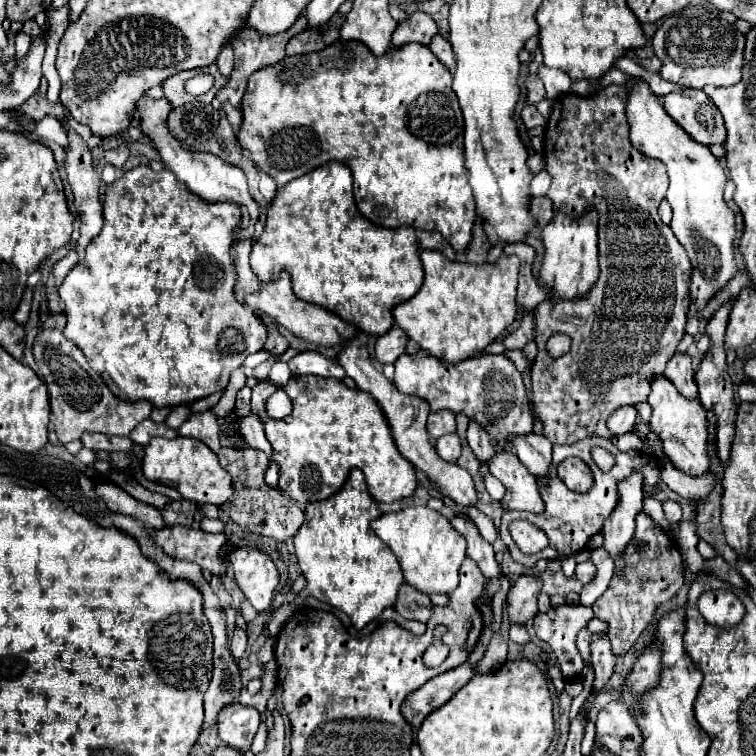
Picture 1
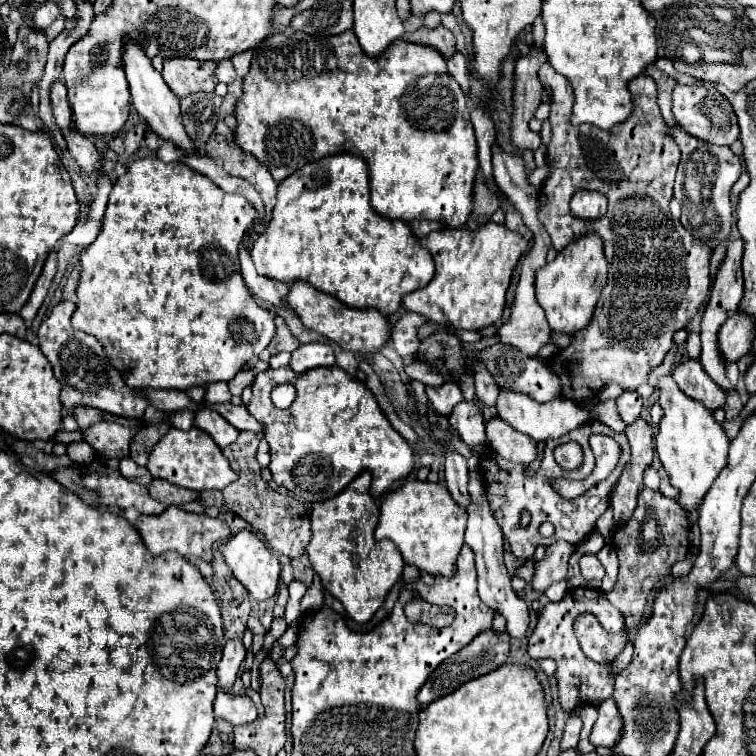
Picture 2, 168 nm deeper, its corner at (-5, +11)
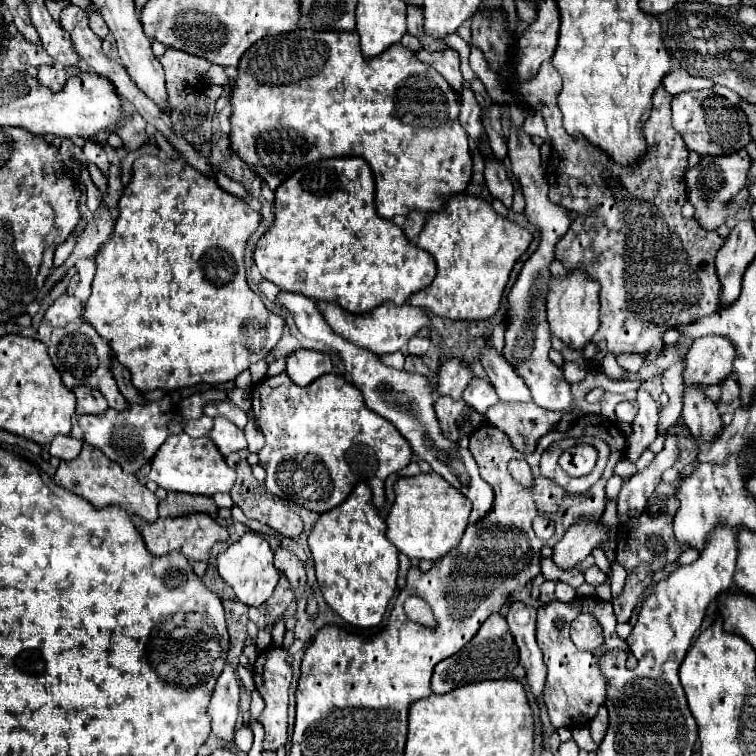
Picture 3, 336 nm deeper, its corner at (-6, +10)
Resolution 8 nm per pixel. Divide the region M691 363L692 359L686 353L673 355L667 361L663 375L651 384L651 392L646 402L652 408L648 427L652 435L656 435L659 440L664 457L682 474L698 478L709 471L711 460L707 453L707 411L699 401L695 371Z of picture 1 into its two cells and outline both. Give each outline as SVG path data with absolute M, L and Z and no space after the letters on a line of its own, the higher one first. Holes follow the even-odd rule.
M686 353L676 354L667 361L663 375L667 381L677 388L680 395L688 400L698 400L698 386L695 383L695 371L691 365L692 359Z
M665 375L654 380L651 384L651 392L647 401L652 408L648 427L652 435L659 440L660 449L669 462L690 478L698 478L709 471L709 454L707 453L707 414L704 406L698 400L688 400L680 395L671 381L667 381Z

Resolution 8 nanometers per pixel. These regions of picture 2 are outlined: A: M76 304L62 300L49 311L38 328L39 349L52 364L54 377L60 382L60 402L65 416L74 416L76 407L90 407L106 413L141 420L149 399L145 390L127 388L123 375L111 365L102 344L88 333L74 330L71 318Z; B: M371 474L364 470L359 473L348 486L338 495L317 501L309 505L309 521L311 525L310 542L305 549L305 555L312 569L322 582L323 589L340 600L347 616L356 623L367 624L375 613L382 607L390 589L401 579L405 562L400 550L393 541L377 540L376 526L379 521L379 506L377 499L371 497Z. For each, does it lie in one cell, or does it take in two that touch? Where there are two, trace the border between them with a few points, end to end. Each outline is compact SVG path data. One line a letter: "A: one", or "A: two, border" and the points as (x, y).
A: one
B: one

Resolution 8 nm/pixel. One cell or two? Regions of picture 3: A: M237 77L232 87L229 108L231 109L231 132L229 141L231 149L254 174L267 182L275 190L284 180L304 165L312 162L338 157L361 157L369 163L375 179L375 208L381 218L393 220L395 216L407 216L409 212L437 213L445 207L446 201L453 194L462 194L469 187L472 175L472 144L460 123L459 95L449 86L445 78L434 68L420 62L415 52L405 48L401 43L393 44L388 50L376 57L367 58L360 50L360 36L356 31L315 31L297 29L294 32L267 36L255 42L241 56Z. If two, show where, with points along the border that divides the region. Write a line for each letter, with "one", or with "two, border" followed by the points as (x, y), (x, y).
A: one

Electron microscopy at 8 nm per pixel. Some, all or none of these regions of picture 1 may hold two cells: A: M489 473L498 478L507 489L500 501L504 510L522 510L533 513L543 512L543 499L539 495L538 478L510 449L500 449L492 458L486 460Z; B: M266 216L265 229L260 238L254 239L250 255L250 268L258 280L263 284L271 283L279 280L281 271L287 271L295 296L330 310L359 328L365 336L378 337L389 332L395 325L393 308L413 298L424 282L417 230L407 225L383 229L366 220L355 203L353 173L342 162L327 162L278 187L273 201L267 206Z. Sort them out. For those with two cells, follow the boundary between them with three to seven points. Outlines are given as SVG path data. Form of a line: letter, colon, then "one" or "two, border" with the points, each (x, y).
A: one
B: one

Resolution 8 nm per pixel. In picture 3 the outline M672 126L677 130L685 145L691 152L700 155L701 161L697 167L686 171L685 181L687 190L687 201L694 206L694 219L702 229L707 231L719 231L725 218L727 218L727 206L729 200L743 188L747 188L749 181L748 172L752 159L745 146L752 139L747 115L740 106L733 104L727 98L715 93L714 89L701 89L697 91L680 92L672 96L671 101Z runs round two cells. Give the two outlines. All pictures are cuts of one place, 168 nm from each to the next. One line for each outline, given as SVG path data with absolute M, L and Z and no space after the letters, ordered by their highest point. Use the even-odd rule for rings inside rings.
M714 89L680 92L672 96L672 126L685 145L700 157L725 156L742 150L752 139L747 115L740 106L715 93Z
M742 149L734 154L725 156L706 156L701 157L697 167L686 171L685 181L687 190L687 201L694 206L694 219L702 229L707 231L719 231L725 218L727 218L727 206L729 200L743 188L747 188L749 181L748 172L752 159L747 150Z

